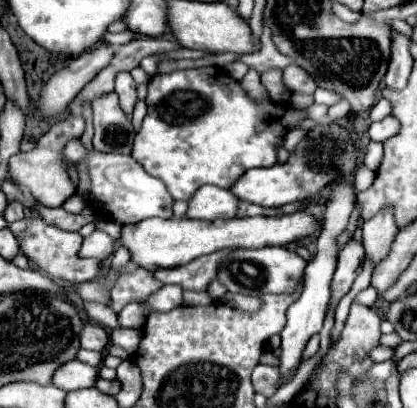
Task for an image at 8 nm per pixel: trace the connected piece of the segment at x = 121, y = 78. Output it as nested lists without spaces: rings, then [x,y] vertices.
[[[120,73],[116,77],[116,89],[114,89],[120,97],[120,107],[126,115],[130,115],[134,111],[134,105],[138,101],[136,97],[136,83],[134,79],[130,77],[130,73]]]

